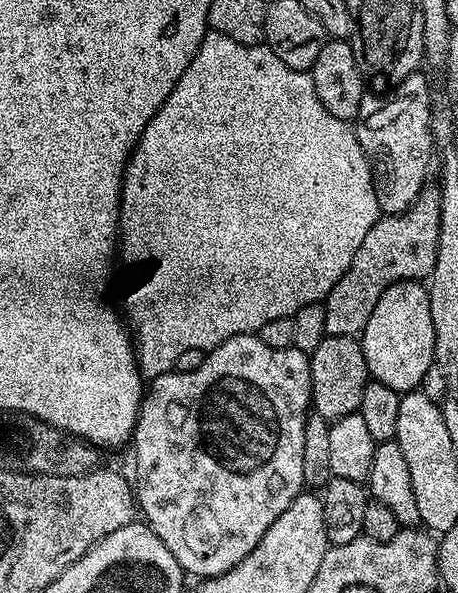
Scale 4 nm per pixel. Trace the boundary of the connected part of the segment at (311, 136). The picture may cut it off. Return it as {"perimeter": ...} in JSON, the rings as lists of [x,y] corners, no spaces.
{"perimeter":[[[206,32],[187,71],[179,75],[179,83],[175,83],[171,95],[167,95],[163,107],[159,107],[138,139],[137,148],[125,168],[125,182],[121,185],[119,257],[133,272],[129,290],[125,293],[123,313],[135,338],[137,366],[141,368],[142,378],[152,379],[174,372],[179,355],[188,350],[211,350],[232,337],[256,334],[257,329],[270,319],[292,317],[311,303],[324,302],[331,287],[335,287],[335,283],[343,279],[347,267],[351,267],[351,259],[355,259],[355,251],[359,251],[367,231],[375,227],[381,216],[381,208],[375,199],[373,171],[357,138],[357,130],[350,122],[335,119],[335,115],[319,103],[312,76],[304,69],[287,67],[287,63],[283,63],[283,59],[264,43],[244,45],[235,43],[235,39],[227,39],[227,35]]]}

